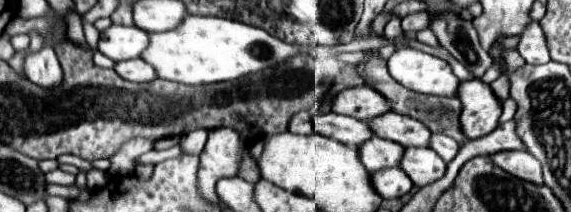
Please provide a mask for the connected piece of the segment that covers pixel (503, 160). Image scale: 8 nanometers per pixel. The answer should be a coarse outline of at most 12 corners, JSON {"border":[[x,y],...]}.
{"border":[[499,151],[489,159],[519,179],[543,183],[529,151]]}

